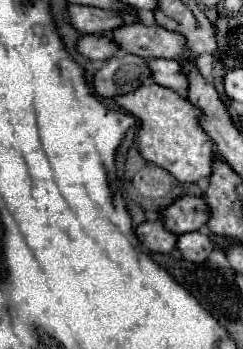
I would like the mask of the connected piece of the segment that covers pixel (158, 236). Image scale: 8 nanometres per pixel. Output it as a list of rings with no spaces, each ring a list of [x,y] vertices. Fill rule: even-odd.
[[[162,220],[144,222],[136,228],[136,236],[150,252],[170,252],[176,246],[176,234],[168,232]]]

